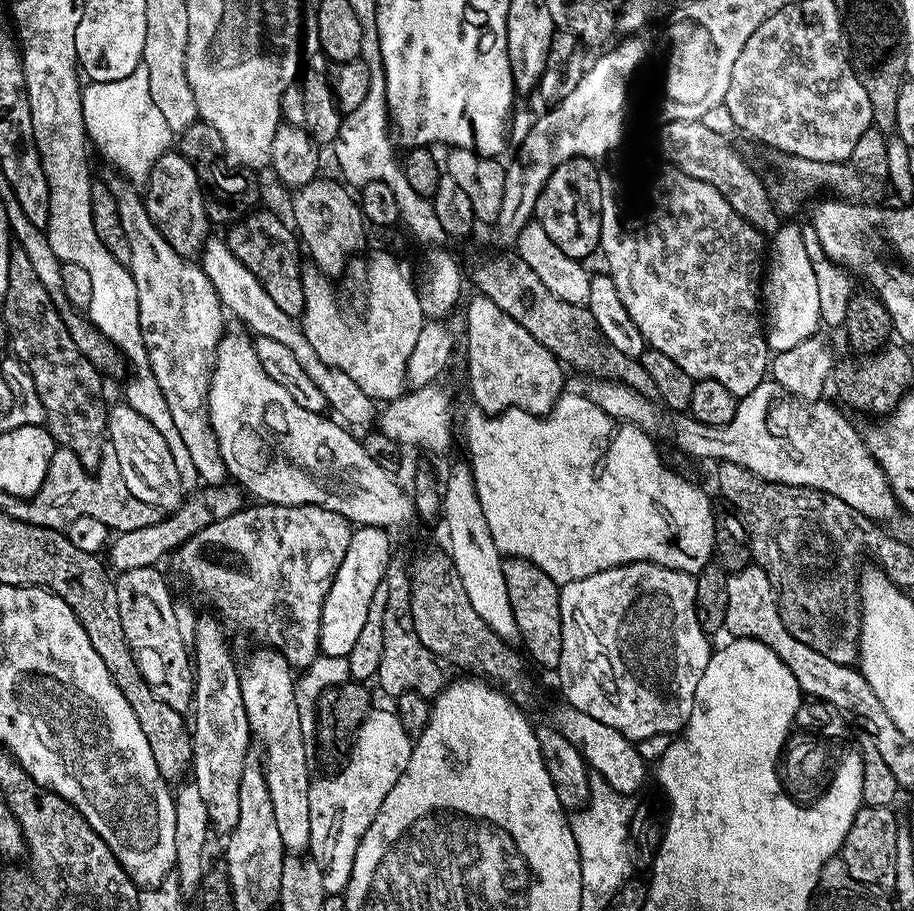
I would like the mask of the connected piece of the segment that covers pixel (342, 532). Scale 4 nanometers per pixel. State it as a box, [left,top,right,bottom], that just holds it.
[176,502,353,669]

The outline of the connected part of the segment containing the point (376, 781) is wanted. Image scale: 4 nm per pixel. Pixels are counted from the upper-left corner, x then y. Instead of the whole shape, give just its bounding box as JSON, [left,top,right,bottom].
[310,710,414,894]

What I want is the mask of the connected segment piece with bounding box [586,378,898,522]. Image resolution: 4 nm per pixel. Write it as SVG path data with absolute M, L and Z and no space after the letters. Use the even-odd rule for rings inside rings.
M766 378L750 394L739 397L736 401L734 418L722 426L706 426L706 422L698 422L691 414L665 410L658 406L657 401L650 396L638 394L636 390L625 384L613 380L589 379L586 395L594 406L598 406L606 414L610 414L621 424L633 424L648 436L659 438L661 441L669 440L680 452L688 456L697 456L700 460L716 460L725 464L737 464L761 476L771 484L789 484L803 488L817 488L826 494L834 494L834 498L842 498L846 506L850 506L861 516L869 516L871 520L885 522L892 520L898 513L896 496L888 484L886 474L880 469L880 463L870 454L864 437L843 416L835 403L805 402L796 396L791 396L786 389L775 380Z

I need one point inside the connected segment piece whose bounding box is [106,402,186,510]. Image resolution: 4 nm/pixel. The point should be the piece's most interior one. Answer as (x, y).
(143, 456)

